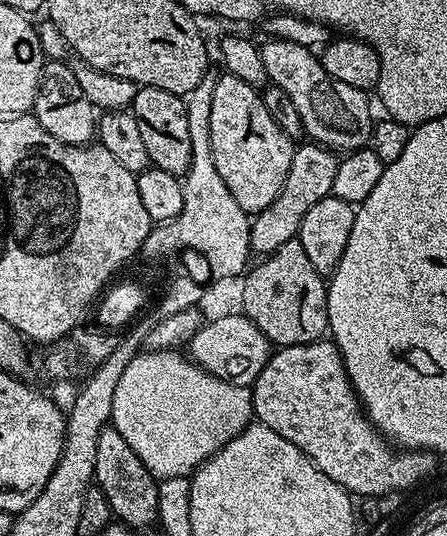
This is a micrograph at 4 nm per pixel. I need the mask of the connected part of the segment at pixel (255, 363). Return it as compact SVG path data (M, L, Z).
M244 314L236 317L207 320L188 341L189 359L199 368L230 384L253 385L272 355L270 339Z

